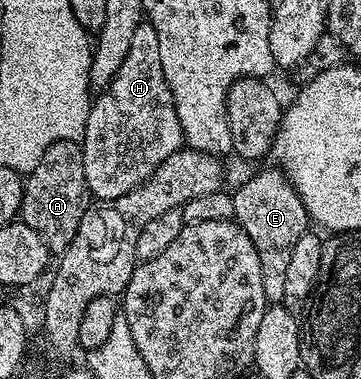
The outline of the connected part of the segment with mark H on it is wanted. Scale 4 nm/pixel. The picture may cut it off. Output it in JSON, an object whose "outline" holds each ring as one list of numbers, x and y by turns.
{"outline":[[148,21,135,29,131,49,127,49,119,73,98,95,101,96,92,100,85,138,80,144,90,196,104,201,123,197,123,193,131,193,131,189,146,183,171,153,182,150,185,142,173,94,159,61,159,37]]}

